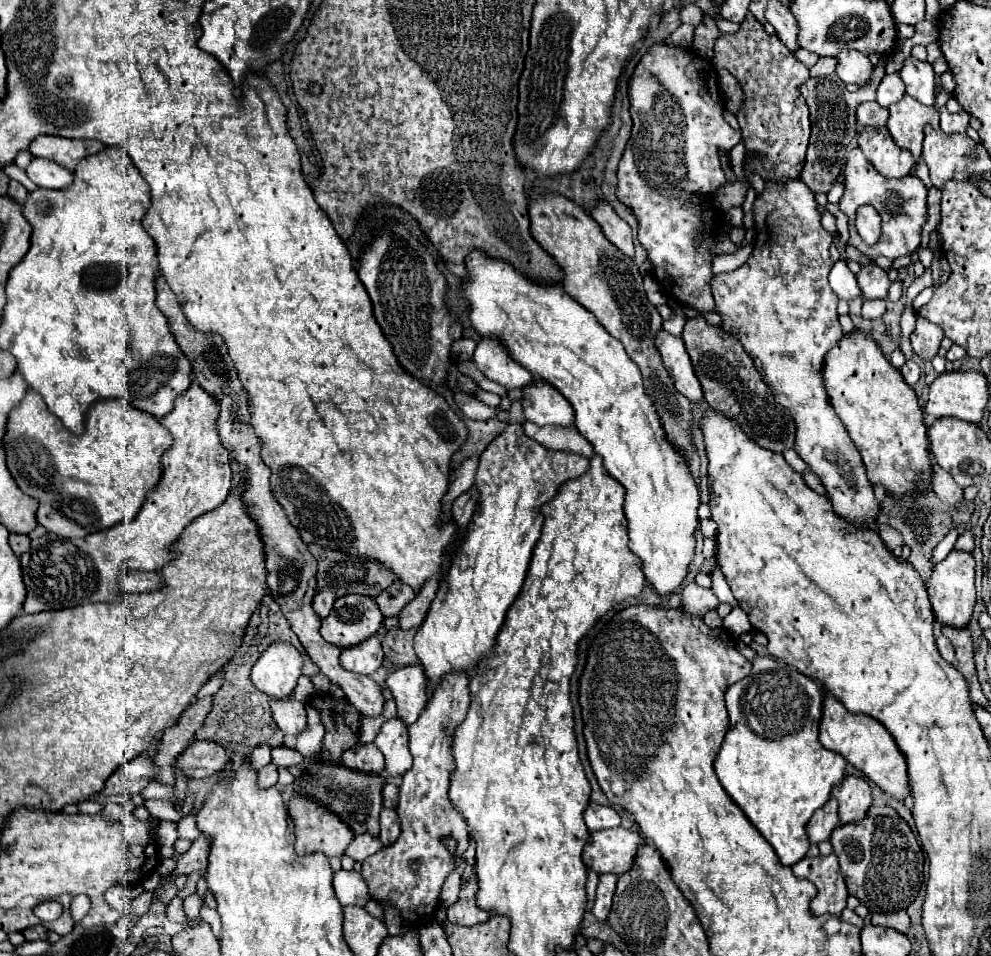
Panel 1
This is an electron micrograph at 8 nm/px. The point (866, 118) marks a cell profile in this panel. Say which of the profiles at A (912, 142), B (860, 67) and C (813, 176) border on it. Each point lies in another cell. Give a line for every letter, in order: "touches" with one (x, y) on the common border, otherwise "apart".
A: touches (888, 117)
B: apart
C: touches (857, 108)

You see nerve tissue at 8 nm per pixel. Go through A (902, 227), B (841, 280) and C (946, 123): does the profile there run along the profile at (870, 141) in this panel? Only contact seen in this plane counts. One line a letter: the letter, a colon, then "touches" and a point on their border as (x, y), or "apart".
A: touches (875, 167)
B: apart
C: apart

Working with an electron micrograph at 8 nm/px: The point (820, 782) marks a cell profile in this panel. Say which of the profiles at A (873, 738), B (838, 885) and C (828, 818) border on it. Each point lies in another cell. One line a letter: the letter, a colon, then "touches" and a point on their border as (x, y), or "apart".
A: touches (818, 734)
B: touches (798, 861)
C: touches (811, 817)

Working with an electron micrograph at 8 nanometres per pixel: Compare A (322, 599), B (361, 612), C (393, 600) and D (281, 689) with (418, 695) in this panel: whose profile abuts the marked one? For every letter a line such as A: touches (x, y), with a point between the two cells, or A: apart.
A: apart
B: apart
C: apart
D: apart

